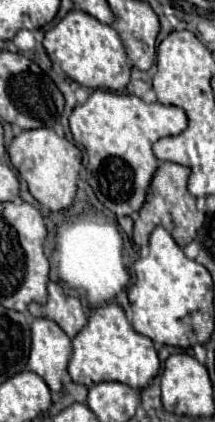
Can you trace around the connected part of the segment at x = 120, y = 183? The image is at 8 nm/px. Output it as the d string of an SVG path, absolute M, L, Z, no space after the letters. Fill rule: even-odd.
M96 89L86 103L76 105L70 115L74 141L88 153L88 183L100 203L118 217L136 213L146 199L146 189L158 167L152 145L162 137L182 133L186 125L188 119L180 107L144 103L136 95L102 89Z

